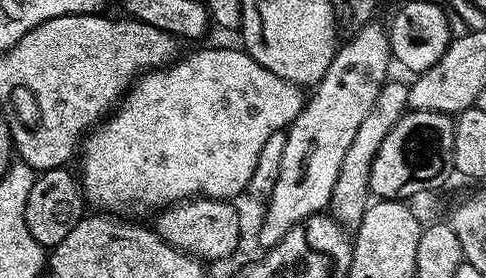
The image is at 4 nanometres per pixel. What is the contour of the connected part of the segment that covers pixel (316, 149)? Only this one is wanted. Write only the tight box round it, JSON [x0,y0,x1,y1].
[258,22,392,250]

